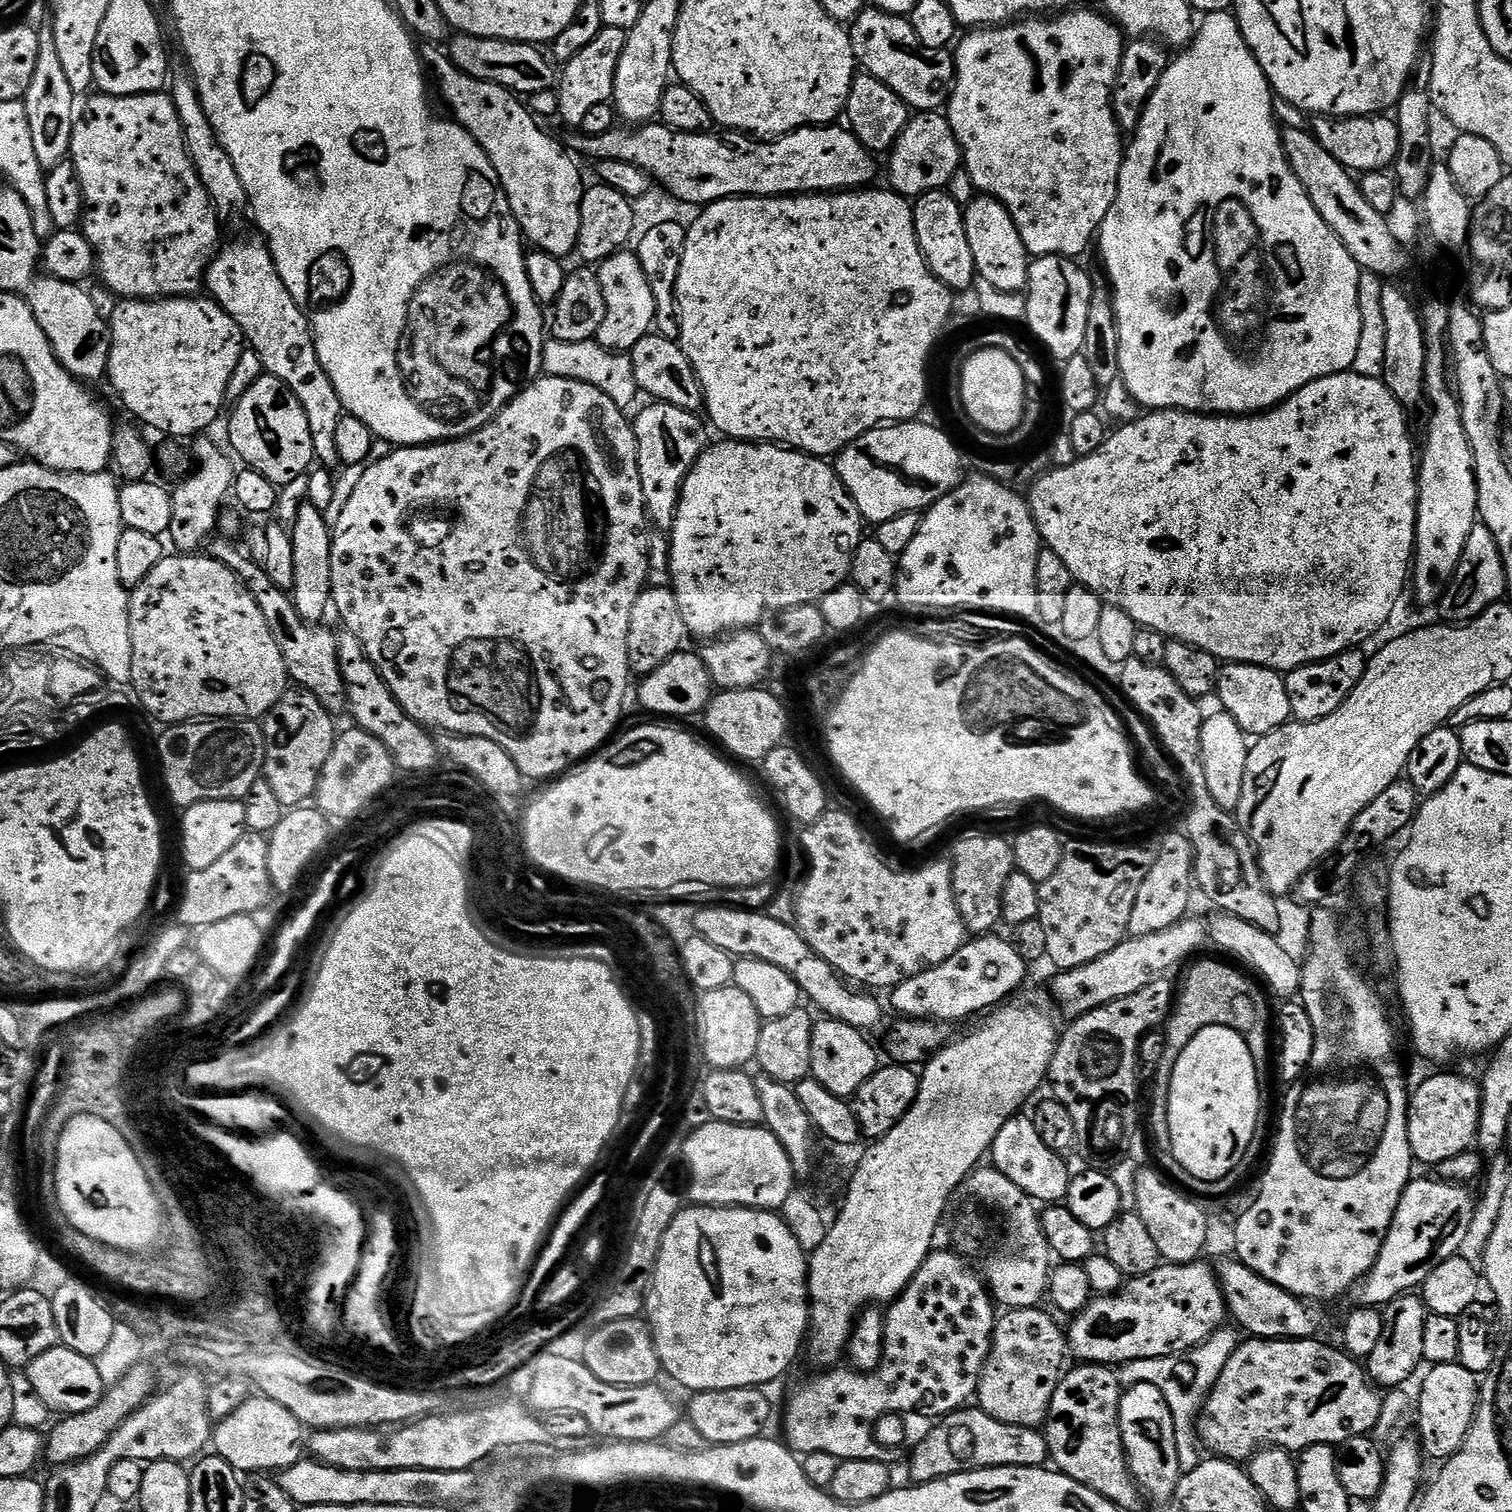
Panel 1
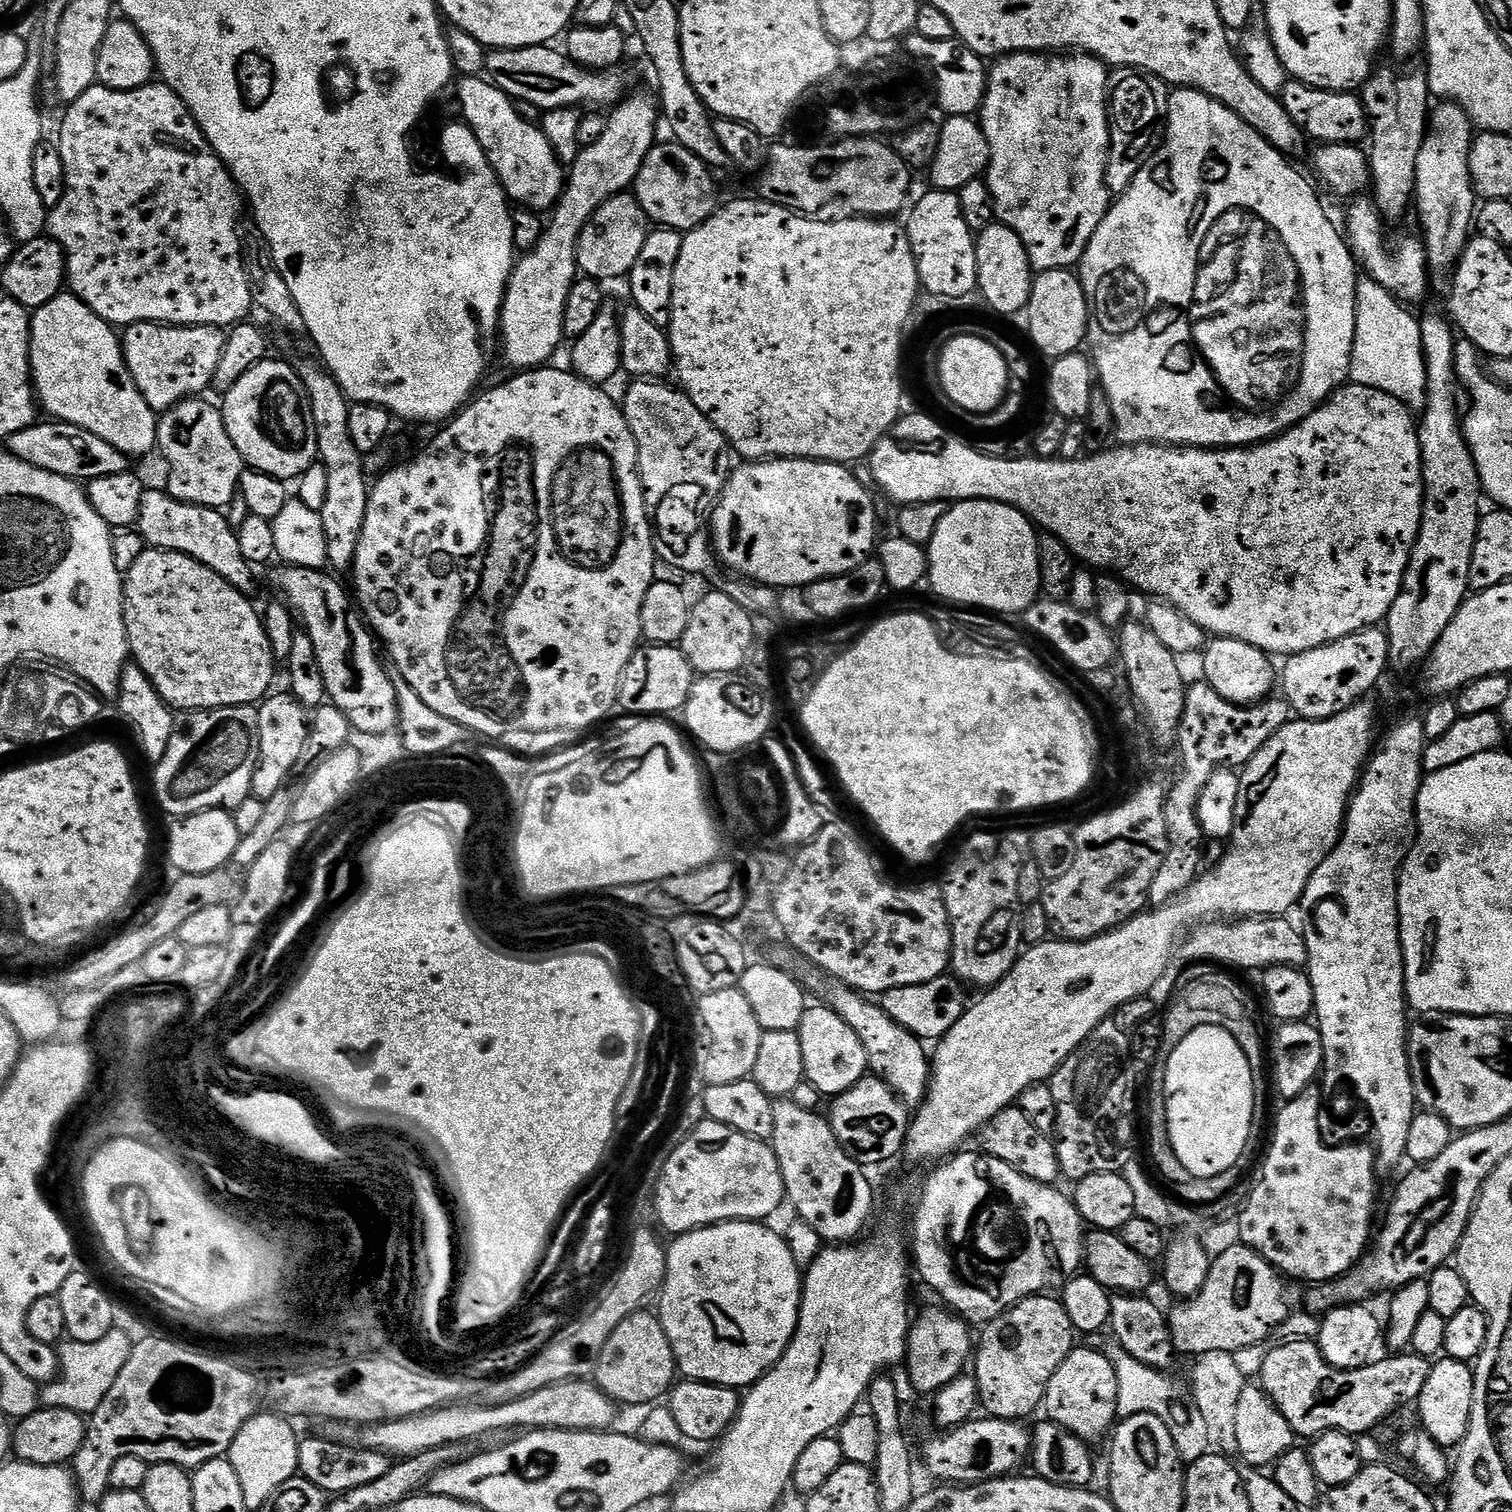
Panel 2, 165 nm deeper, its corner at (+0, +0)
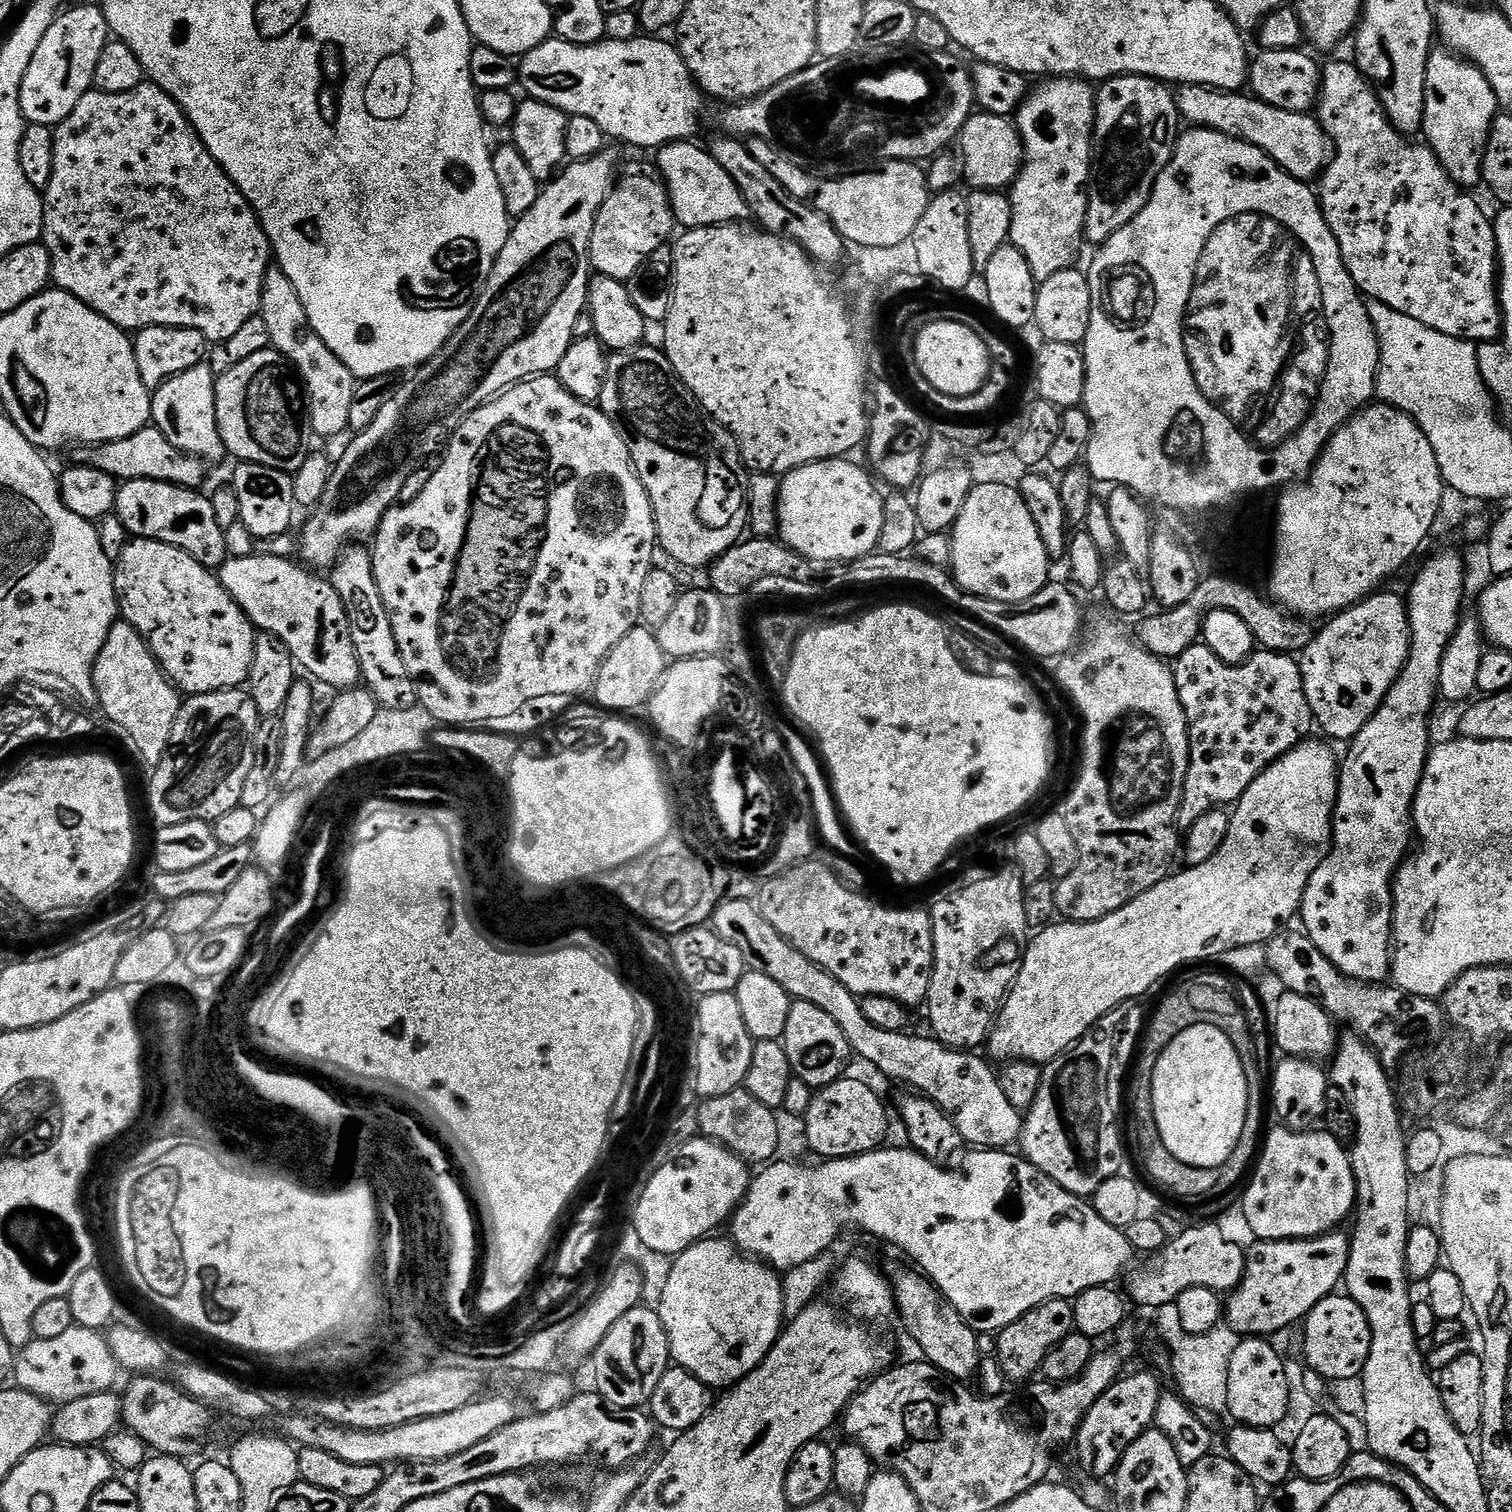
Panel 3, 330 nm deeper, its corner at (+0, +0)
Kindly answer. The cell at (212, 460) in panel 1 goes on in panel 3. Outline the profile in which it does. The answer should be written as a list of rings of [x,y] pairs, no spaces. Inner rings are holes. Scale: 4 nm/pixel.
[[[206,362],[170,378],[165,384],[152,392],[151,423],[178,450],[188,452],[199,460],[225,459],[222,434],[218,430],[218,414],[216,413],[217,373],[212,371]]]

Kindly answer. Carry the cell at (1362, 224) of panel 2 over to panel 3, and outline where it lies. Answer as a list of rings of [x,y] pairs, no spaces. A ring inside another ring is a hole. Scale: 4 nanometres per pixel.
[[[1336,60],[1333,64],[1324,64],[1322,79],[1320,81],[1320,95],[1318,97],[1318,119],[1324,128],[1324,134],[1330,141],[1331,156],[1319,177],[1318,199],[1320,211],[1324,213],[1324,220],[1330,226],[1334,238],[1340,247],[1340,257],[1344,260],[1344,270],[1350,274],[1357,289],[1365,297],[1371,298],[1375,303],[1385,304],[1442,334],[1450,334],[1459,340],[1473,342],[1496,342],[1502,336],[1502,313],[1500,311],[1500,297],[1498,295],[1498,257],[1496,254],[1496,229],[1490,216],[1487,216],[1470,197],[1461,185],[1456,184],[1444,173],[1444,167],[1432,153],[1431,148],[1420,144],[1407,144],[1407,139],[1393,128],[1389,120],[1384,117],[1376,93],[1372,85],[1364,79],[1360,69],[1355,63]]]

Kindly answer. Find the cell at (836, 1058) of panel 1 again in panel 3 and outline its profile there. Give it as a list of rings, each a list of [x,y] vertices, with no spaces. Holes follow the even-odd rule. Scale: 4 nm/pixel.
[[[793,1000],[790,1018],[786,1018],[782,1043],[786,1058],[790,1058],[793,1077],[806,1082],[812,1089],[822,1089],[845,1075],[844,1067],[848,1064],[848,1056],[850,1057],[846,1034],[838,1030],[838,1022],[834,1022],[834,1018],[826,1014],[826,1010],[818,1010],[818,1006],[810,1002]]]

